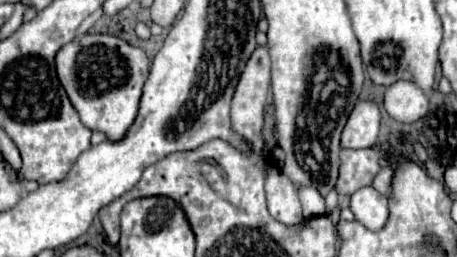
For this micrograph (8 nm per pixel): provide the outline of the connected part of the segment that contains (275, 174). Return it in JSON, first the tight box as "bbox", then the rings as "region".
{"bbox":[266,168,304,224],"region":[[[272,168],[268,172],[266,198],[268,198],[268,210],[278,222],[284,222],[284,224],[304,222],[296,188],[278,168]]]}

